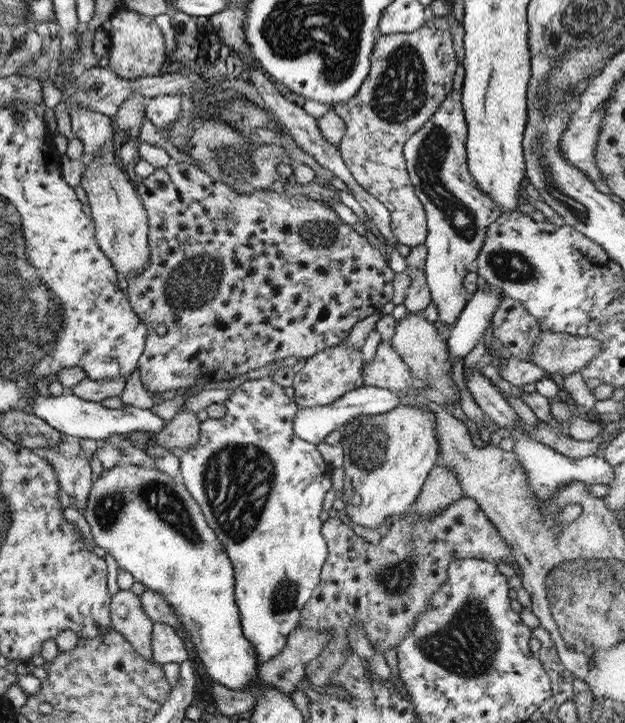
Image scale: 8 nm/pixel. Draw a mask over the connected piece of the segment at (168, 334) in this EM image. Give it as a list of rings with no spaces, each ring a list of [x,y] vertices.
[[[172,161],[165,168],[157,168],[153,174],[138,179],[135,190],[148,220],[146,237],[149,264],[141,274],[127,277],[124,286],[130,307],[147,326],[144,347],[136,366],[140,372],[142,386],[146,390],[161,393],[165,390],[193,387],[195,384],[201,385],[204,382],[223,382],[287,356],[307,359],[320,350],[345,340],[355,322],[377,312],[383,304],[391,300],[391,279],[394,273],[385,262],[386,259],[363,235],[355,233],[330,207],[317,200],[305,196],[287,196],[278,190],[259,190],[249,196],[243,196],[191,164]]]

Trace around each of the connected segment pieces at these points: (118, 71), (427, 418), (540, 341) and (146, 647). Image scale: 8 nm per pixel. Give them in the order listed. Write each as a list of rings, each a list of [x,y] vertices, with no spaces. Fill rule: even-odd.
[[[121,5],[107,21],[105,31],[110,40],[108,66],[119,78],[136,79],[161,74],[159,68],[167,58],[162,32],[153,17],[143,17]]]
[[[397,406],[385,413],[361,415],[345,424],[339,446],[343,451],[342,469],[346,479],[360,496],[358,506],[346,506],[346,522],[373,530],[383,530],[382,523],[389,516],[394,518],[411,509],[411,504],[419,496],[423,482],[429,471],[439,462],[436,420],[427,408]]]
[[[542,331],[534,342],[529,362],[542,368],[545,374],[563,377],[587,366],[598,350],[600,342],[593,337]]]
[[[119,589],[110,600],[109,622],[113,630],[121,634],[139,656],[153,661],[150,633],[154,622],[145,616],[139,602],[139,596],[129,589]]]

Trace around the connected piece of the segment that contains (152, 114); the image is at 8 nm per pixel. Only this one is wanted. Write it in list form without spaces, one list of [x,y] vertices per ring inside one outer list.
[[[167,93],[146,99],[144,116],[150,120],[158,133],[166,133],[173,126],[181,113],[179,109],[180,96],[177,93]]]

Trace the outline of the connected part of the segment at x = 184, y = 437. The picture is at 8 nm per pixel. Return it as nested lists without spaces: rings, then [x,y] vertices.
[[[191,411],[177,412],[165,422],[165,426],[155,433],[155,442],[158,446],[166,448],[169,454],[180,457],[198,441],[200,422]]]

